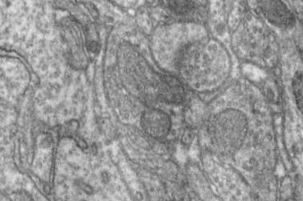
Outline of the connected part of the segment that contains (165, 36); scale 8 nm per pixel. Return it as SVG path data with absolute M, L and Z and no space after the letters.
M190 21L156 25L150 36L150 48L157 65L166 72L178 72L183 50L210 37L204 23Z

